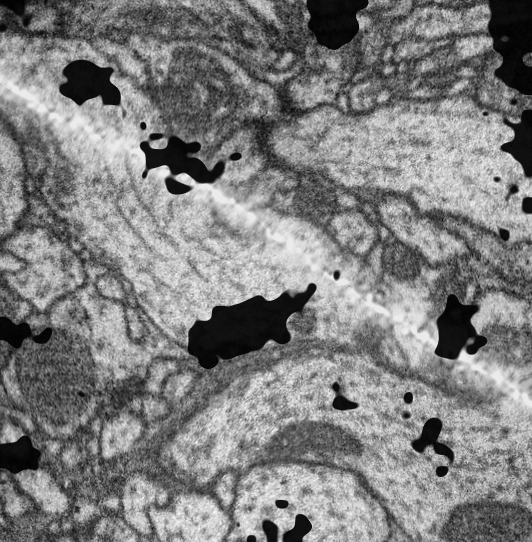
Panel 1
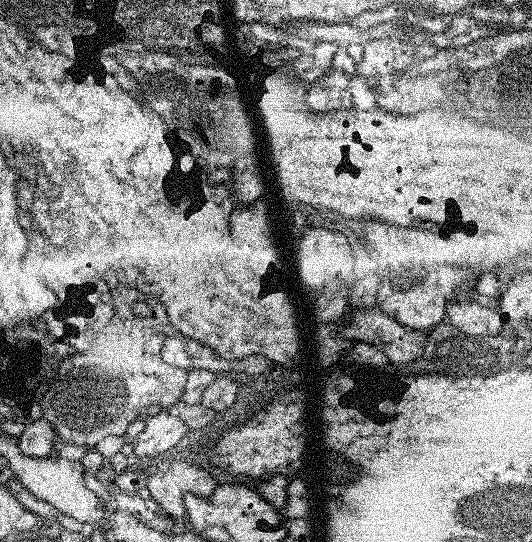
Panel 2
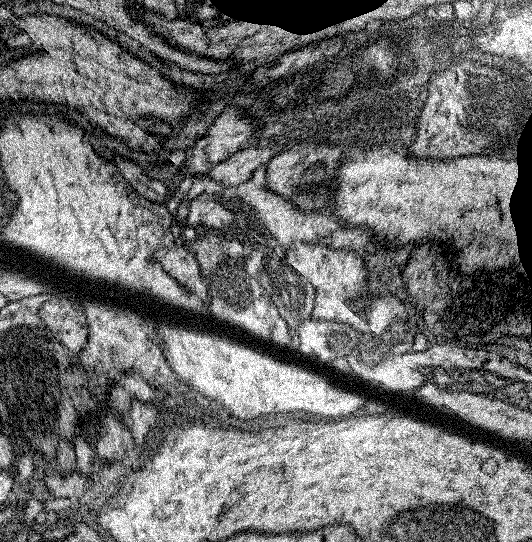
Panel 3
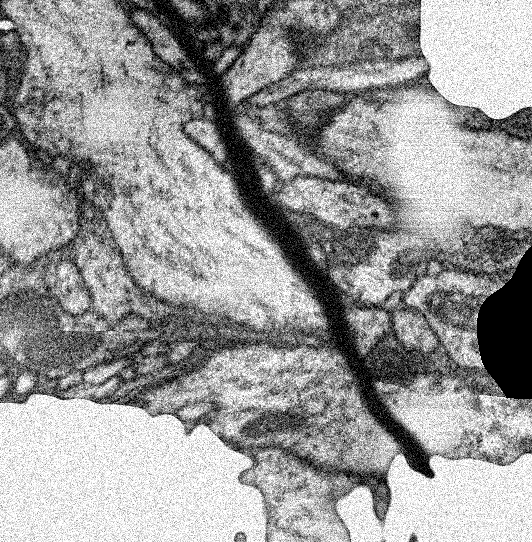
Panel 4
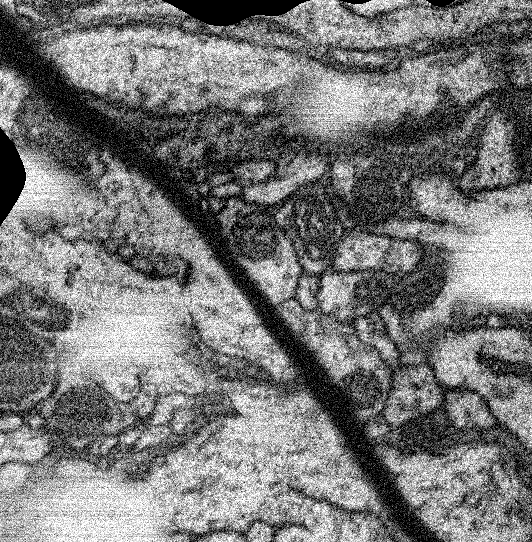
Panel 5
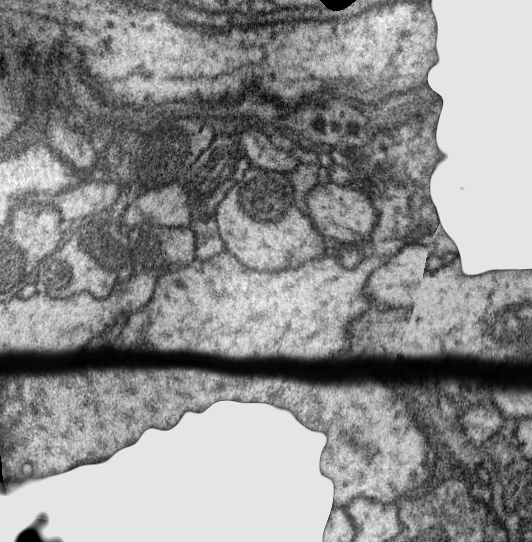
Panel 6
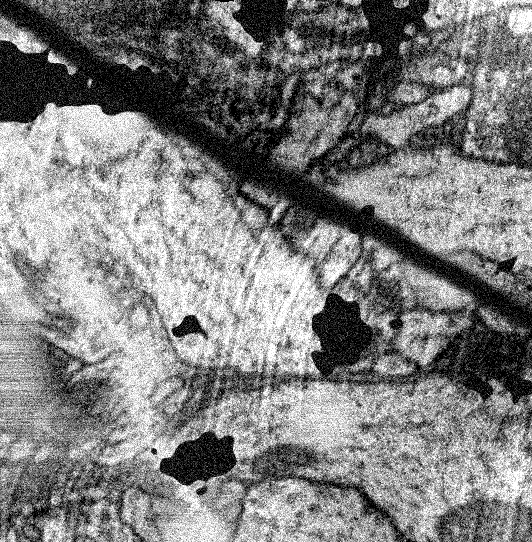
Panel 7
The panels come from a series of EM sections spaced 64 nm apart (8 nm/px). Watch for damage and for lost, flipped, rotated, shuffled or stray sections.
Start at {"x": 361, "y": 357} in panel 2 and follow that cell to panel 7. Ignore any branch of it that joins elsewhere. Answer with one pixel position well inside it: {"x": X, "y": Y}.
{"x": 391, "y": 365}

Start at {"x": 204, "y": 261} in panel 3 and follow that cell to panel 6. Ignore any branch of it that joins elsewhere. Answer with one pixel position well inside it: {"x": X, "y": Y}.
{"x": 304, "y": 179}

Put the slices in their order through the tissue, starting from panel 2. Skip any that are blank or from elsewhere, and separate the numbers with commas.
2, 1, 7, 4, 3, 5, 6

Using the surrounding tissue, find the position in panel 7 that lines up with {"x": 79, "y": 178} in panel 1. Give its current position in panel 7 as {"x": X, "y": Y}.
{"x": 86, "y": 181}

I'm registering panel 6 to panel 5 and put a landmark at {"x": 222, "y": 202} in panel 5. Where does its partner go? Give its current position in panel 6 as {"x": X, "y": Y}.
{"x": 300, "y": 169}

